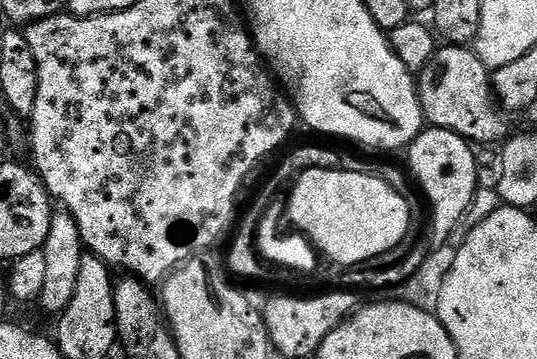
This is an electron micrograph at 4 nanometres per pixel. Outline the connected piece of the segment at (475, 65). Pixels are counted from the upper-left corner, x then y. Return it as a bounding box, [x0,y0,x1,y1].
[417,44,508,146]

